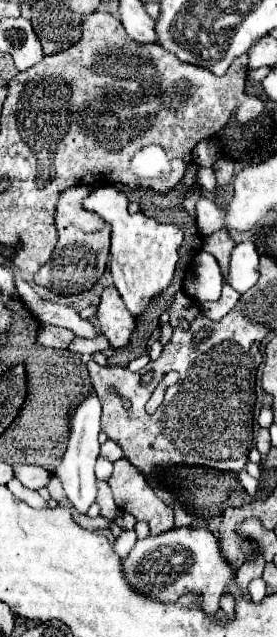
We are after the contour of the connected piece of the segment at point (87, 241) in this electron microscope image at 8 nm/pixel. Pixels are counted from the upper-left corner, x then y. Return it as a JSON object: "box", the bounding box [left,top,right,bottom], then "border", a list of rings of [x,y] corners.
{"box":[33,185,111,295],"border":[[[77,185],[61,193],[55,215],[59,241],[53,249],[51,259],[33,277],[37,285],[43,285],[57,295],[75,295],[91,289],[107,267],[111,231],[109,231],[109,223],[105,223],[99,215],[93,215],[93,211],[85,211],[81,207],[81,199],[85,199],[85,195],[89,193],[91,191],[85,185]]]}

